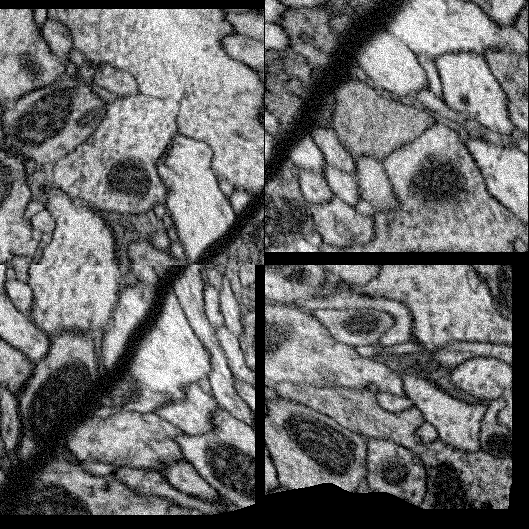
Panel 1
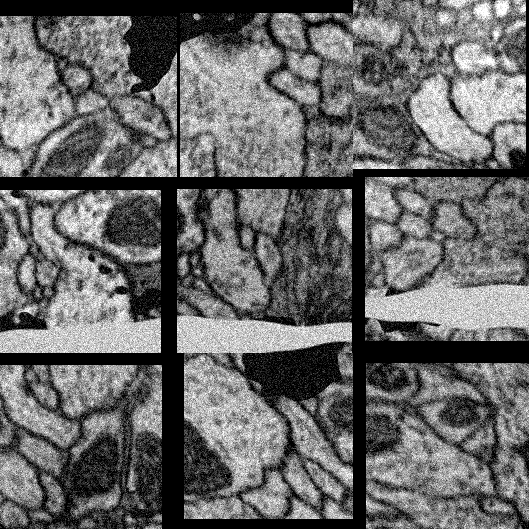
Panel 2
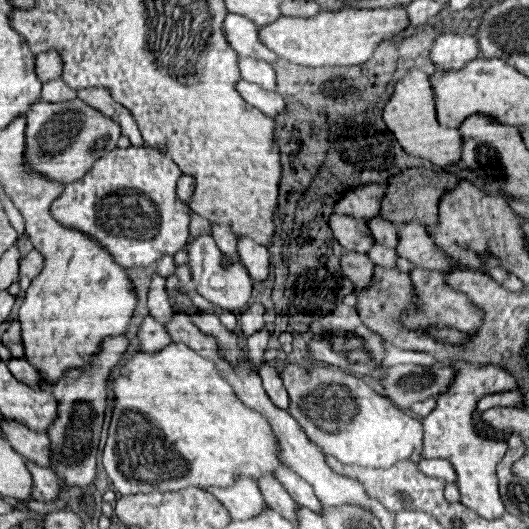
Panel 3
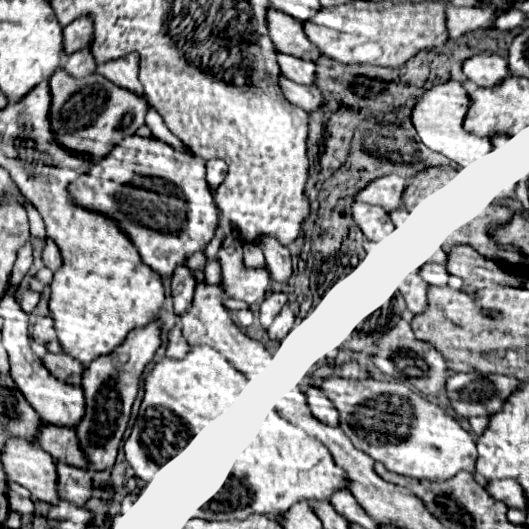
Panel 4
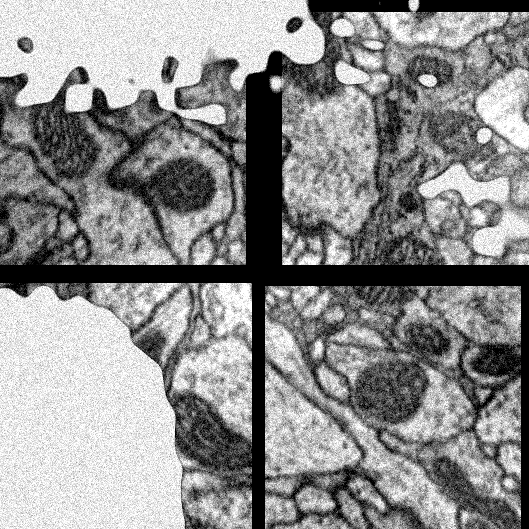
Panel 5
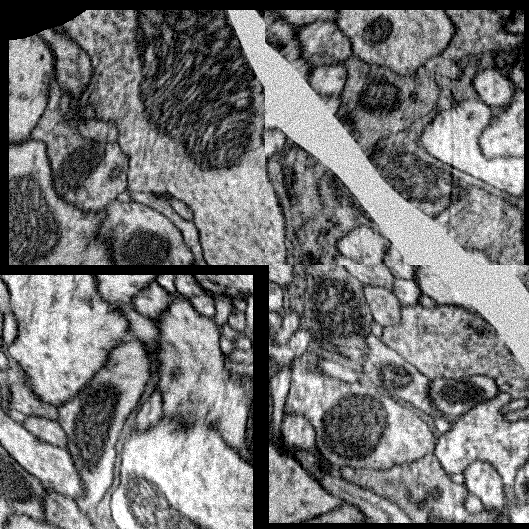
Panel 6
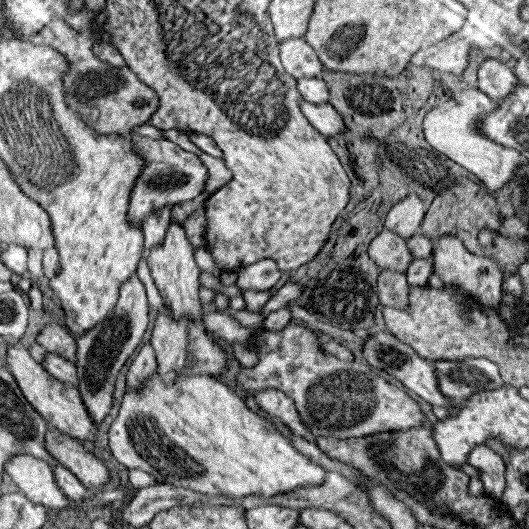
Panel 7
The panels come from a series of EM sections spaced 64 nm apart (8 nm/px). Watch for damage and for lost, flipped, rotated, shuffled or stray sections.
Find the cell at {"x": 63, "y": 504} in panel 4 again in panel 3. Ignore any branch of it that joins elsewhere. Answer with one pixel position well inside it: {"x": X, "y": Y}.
{"x": 63, "y": 526}

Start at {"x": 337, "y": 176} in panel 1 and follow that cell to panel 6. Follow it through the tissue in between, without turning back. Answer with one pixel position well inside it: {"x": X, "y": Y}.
{"x": 406, "y": 291}

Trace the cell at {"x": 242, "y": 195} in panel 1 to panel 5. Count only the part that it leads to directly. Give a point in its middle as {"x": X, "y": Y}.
{"x": 337, "y": 248}

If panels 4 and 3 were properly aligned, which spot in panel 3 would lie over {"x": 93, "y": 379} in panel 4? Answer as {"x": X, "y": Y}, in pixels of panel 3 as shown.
{"x": 65, "y": 386}

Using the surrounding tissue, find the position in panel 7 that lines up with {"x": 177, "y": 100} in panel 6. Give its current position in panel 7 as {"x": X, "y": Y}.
{"x": 201, "y": 59}

